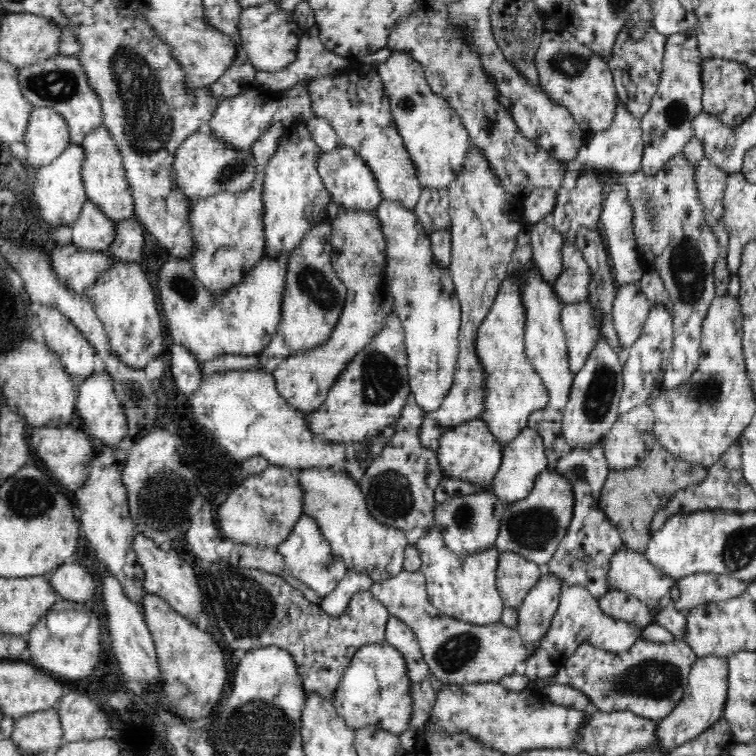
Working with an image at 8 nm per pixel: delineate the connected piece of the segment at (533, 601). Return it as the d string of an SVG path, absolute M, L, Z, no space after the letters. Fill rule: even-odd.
M543 573L536 586L524 598L522 606L517 608L519 621L516 629L528 655L538 648L538 642L550 628L559 605L561 588L559 578Z

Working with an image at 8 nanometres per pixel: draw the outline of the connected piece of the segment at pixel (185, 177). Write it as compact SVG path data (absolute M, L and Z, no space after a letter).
M203 128L191 134L177 148L171 169L175 176L175 186L185 200L193 203L197 199L214 194L235 193L249 189L256 174L256 163L250 148L234 150Z

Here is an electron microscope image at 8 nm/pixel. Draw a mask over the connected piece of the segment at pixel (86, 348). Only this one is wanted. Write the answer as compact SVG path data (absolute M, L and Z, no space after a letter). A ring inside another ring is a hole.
M43 306L38 318L47 348L59 356L73 381L80 382L92 376L95 351L79 328L54 307Z

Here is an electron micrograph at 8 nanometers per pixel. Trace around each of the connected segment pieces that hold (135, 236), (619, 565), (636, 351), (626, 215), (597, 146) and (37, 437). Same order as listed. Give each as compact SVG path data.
M136 216L115 223L116 234L105 252L117 261L141 262L144 246L142 224Z
M630 548L618 549L618 552L614 554L614 558L611 558L610 564L605 576L605 580L609 582L609 587L626 592L628 595L645 602L652 614L650 623L656 623L655 614L657 610L663 603L673 600L675 594L677 594L678 580L674 580L660 572L645 558L644 553L641 554Z
M662 305L652 307L642 328L638 341L628 350L628 359L623 364L623 391L619 400L620 415L630 412L632 408L647 404L663 391L663 376L666 364L672 357L673 346L673 316Z
M614 184L612 191L608 194L601 210L599 219L604 226L604 236L606 236L606 246L610 260L612 260L612 272L618 286L624 286L631 283L641 283L644 271L640 264L641 258L637 249L634 236L633 208L629 198L627 198L626 189L621 184Z
M622 101L617 102L616 112L610 126L602 132L594 133L580 148L574 160L565 163L565 174L561 181L560 188L570 189L577 175L582 168L594 170L612 170L616 173L633 173L641 169L642 154L644 154L644 139L642 139L642 125L639 118L636 118L626 109Z
M70 425L63 427L43 426L40 428L28 426L29 446L34 448L38 460L52 474L64 490L71 495L85 484L88 478L87 468L92 458L98 458L98 448L101 445L82 429L72 429Z

